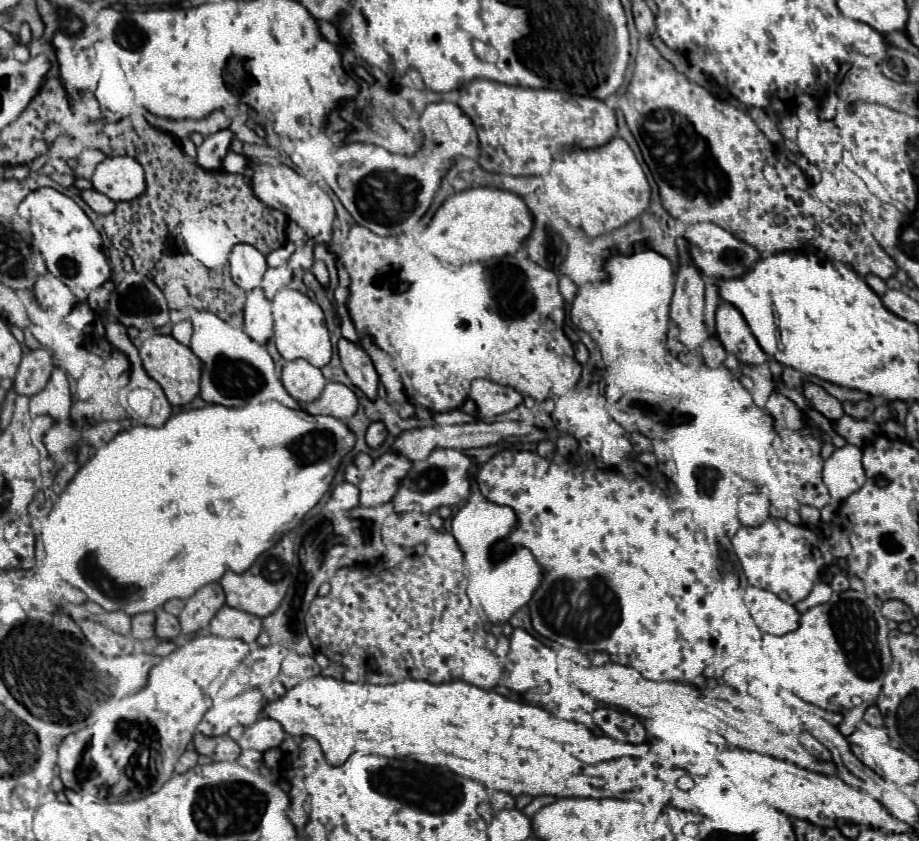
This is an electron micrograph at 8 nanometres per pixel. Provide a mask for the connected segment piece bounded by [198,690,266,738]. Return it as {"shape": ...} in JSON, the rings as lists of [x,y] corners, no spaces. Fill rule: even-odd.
{"shape":[[[248,690],[236,698],[216,702],[198,724],[198,732],[204,736],[222,736],[228,734],[232,726],[250,726],[262,716],[262,706],[266,700],[258,690]]]}

